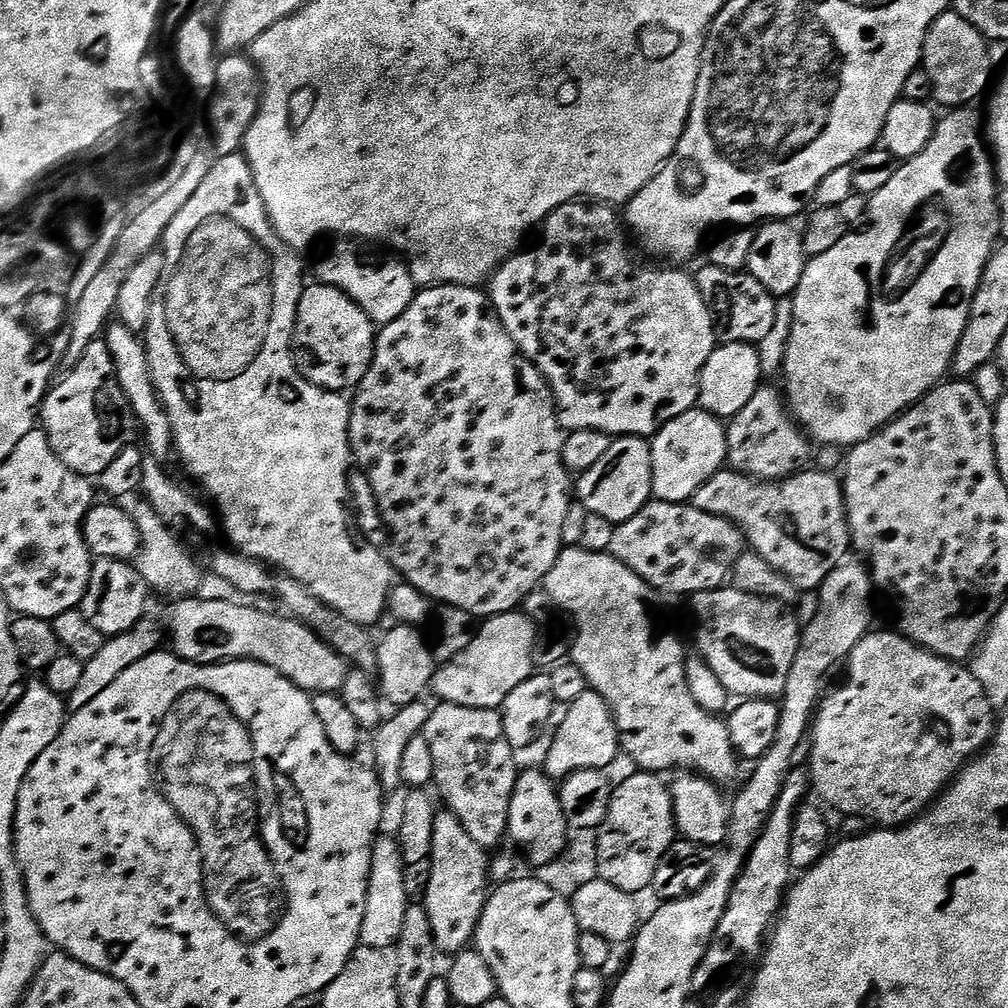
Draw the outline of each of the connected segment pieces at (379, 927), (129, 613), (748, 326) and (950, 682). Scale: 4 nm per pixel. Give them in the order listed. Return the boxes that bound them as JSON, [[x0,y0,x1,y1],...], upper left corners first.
[[360,835,410,949],[78,559,150,638],[694,266,777,346],[806,630,998,826]]

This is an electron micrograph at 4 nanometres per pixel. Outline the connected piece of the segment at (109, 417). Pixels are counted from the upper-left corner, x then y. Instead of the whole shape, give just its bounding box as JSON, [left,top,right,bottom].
[39,339,130,478]

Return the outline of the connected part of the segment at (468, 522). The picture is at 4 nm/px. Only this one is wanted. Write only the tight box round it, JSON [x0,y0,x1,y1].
[348,284,570,618]

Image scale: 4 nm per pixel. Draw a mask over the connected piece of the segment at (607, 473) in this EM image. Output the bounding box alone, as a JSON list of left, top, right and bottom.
[574,436,653,525]

